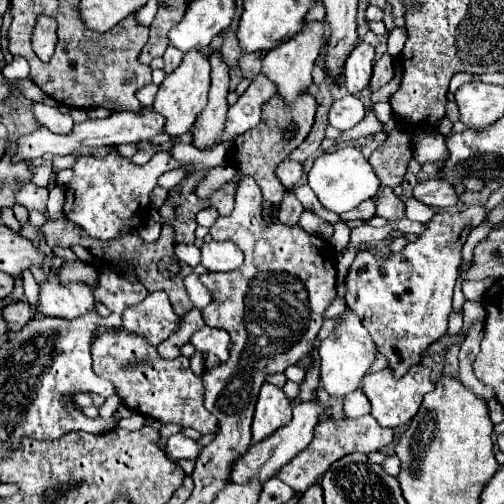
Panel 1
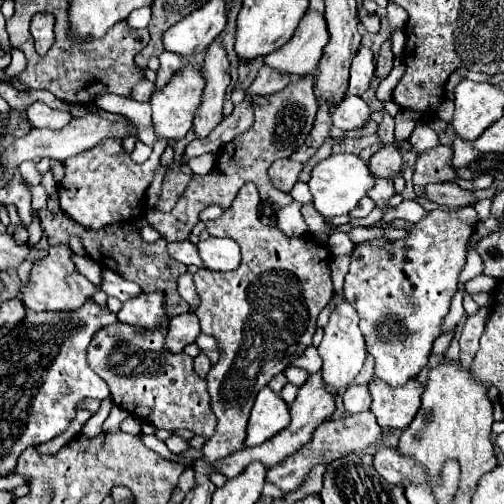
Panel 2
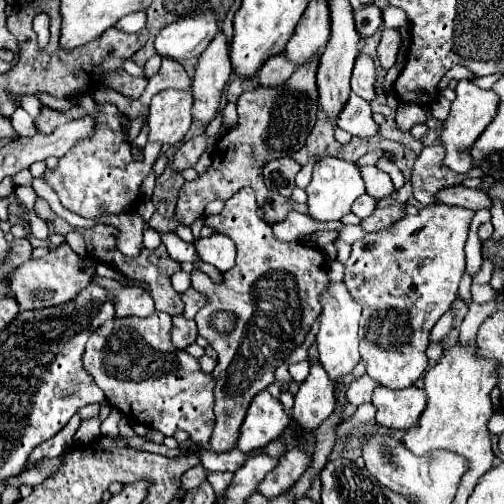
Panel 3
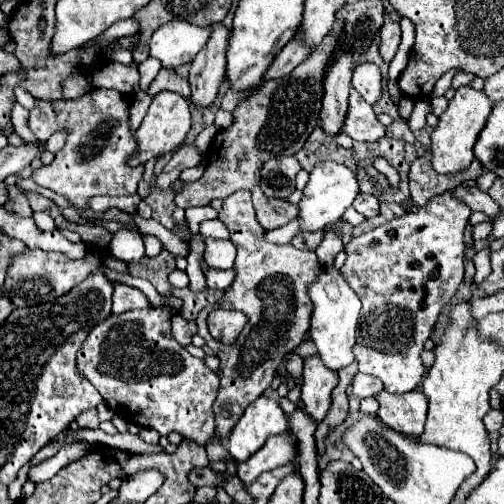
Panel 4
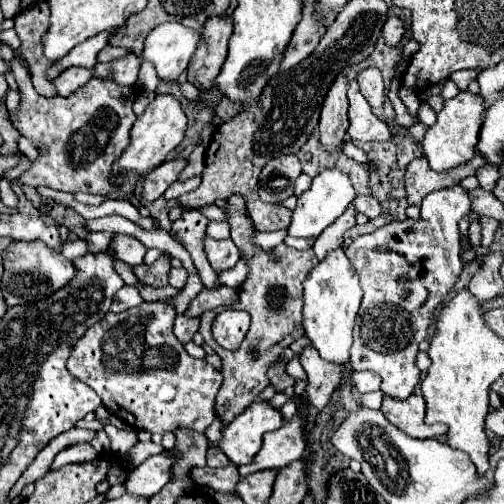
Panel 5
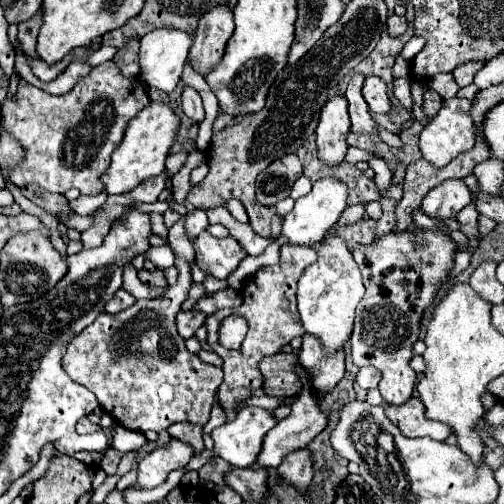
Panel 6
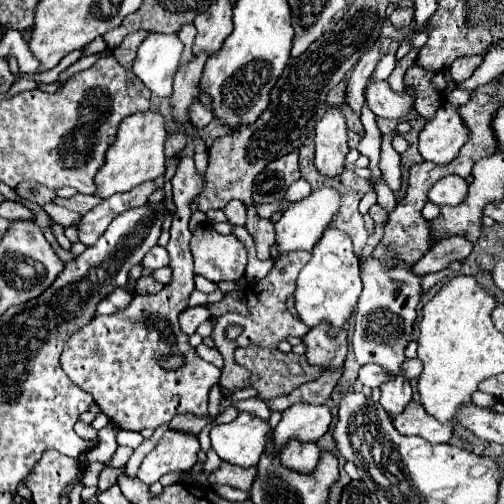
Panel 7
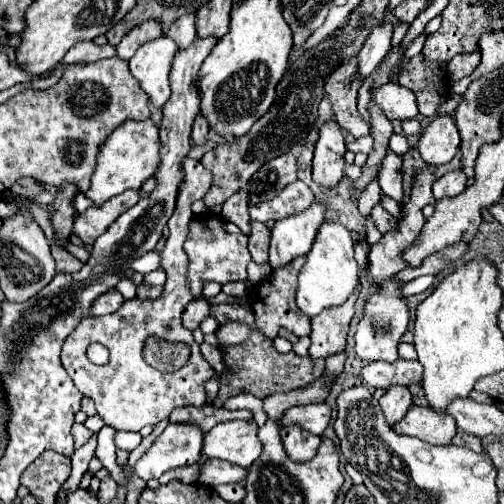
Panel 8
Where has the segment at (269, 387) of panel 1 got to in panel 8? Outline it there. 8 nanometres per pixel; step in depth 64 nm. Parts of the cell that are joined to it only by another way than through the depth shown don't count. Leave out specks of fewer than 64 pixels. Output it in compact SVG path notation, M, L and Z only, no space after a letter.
M228 420L216 424L204 434L204 454L208 458L228 460L242 468L250 468L260 452L262 444L258 440L260 426L254 420Z

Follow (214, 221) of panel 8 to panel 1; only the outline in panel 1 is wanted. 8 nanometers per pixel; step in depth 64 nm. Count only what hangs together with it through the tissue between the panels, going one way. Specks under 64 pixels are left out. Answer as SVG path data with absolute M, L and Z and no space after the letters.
M210 242L202 246L202 266L214 272L230 272L242 264L242 252L230 242Z

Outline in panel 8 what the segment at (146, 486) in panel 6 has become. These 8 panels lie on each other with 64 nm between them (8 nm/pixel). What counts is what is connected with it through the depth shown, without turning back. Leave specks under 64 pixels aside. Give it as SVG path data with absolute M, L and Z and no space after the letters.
M168 424L158 440L138 460L134 474L144 482L160 478L166 470L192 466L200 460L204 434L196 424Z

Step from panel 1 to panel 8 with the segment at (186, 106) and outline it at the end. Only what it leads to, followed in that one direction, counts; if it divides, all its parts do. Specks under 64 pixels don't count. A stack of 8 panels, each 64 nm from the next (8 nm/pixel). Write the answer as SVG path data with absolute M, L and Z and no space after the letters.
M150 118L146 120L126 120L120 128L116 128L110 138L100 148L98 164L90 180L88 198L94 200L96 206L104 204L108 198L122 194L124 190L136 190L146 180L156 174L160 166L160 128Z

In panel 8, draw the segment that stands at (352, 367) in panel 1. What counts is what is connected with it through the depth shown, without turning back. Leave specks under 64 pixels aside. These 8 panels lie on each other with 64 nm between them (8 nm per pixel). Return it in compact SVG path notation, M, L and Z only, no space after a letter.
M324 222L318 230L318 236L312 244L312 250L306 254L306 264L298 274L298 292L296 304L308 316L314 318L326 308L344 304L358 284L358 264L352 256L354 242L350 232L336 222Z

